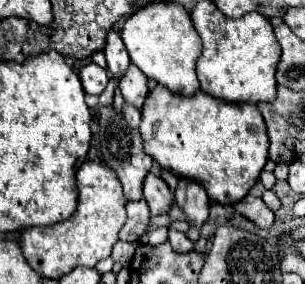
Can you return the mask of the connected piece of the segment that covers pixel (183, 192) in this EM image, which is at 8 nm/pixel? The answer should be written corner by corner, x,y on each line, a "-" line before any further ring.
179,179
179,185
175,189
175,203
187,213
191,229
189,229
189,237
191,241
199,239
199,227
207,221
209,215
209,195
203,189
203,185
199,185
197,181
191,179

